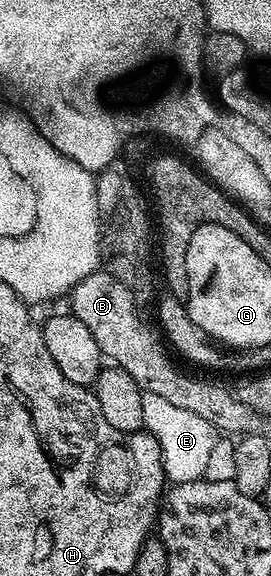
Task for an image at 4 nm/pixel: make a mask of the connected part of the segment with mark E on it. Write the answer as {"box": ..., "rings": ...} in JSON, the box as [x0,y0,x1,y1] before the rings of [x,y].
{"box":[141,392,218,484],"rings":[[[141,392],[143,397],[144,430],[159,441],[161,460],[166,480],[170,484],[190,483],[196,479],[206,478],[209,462],[213,459],[213,450],[217,447],[218,432],[199,413],[191,413],[191,409],[179,409],[179,405],[171,405],[164,397],[156,393]]]}

